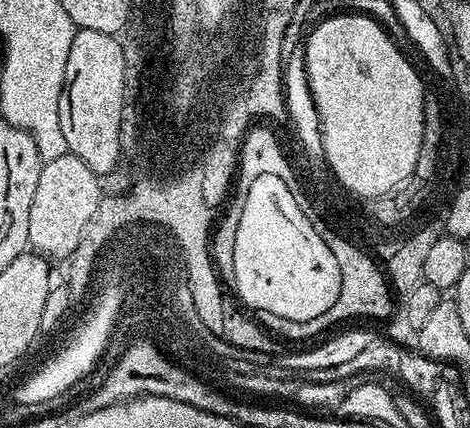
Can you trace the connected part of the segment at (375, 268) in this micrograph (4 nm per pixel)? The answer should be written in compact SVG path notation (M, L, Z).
M316 224L316 227L323 233L328 244L331 244L332 252L339 257L342 266L340 269L340 293L338 294L339 307L328 313L328 316L312 320L311 324L300 326L298 323L296 326L292 323L292 328L290 328L290 324L281 323L279 319L272 320L272 314L264 316L263 322L259 325L271 332L273 337L281 338L280 336L283 336L290 340L311 341L314 338L314 330L319 330L321 334L324 334L328 332L328 327L334 326L339 320L348 320L351 316L384 316L392 308L393 293L390 291L389 281L386 279L381 265L359 243L353 242L348 236L343 240L336 240L336 236L332 236L332 232L328 232L328 228L324 228L324 224Z

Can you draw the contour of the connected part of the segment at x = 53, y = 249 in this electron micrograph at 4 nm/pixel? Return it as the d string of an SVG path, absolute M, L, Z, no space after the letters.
M71 154L47 161L41 167L38 186L34 190L34 202L30 206L28 227L28 243L39 255L53 261L64 262L69 259L78 245L81 224L91 215L92 208L101 196L102 187L96 180L99 180L97 173L92 172L82 158Z

